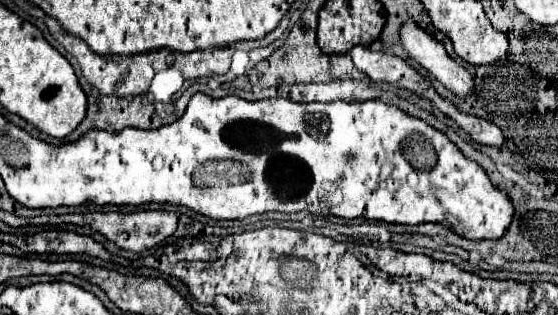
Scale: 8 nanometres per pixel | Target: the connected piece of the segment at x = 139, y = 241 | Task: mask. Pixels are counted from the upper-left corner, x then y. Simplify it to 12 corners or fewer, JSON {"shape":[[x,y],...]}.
{"shape":[[93,214],[93,228],[143,252],[177,228],[177,214]]}

